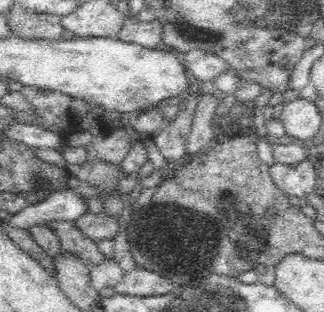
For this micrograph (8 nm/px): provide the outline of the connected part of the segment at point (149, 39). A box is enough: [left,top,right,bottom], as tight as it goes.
[118,16,163,49]

